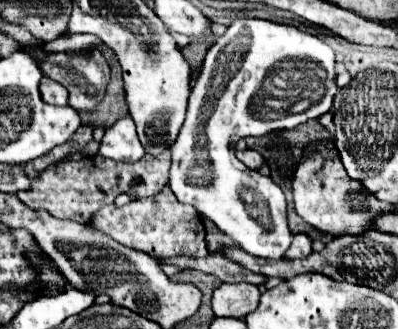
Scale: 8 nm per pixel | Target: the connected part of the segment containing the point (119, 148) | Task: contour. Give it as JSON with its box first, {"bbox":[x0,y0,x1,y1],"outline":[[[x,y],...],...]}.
{"bbox":[100,116,144,164],"outline":[[[130,116],[120,118],[114,126],[110,126],[100,142],[100,154],[104,158],[132,164],[144,156],[144,148],[136,136],[136,126]]]}

